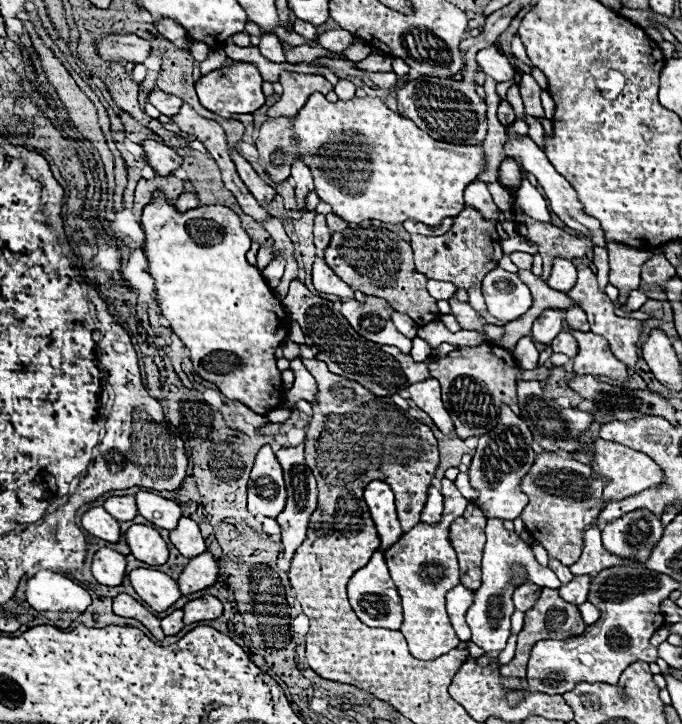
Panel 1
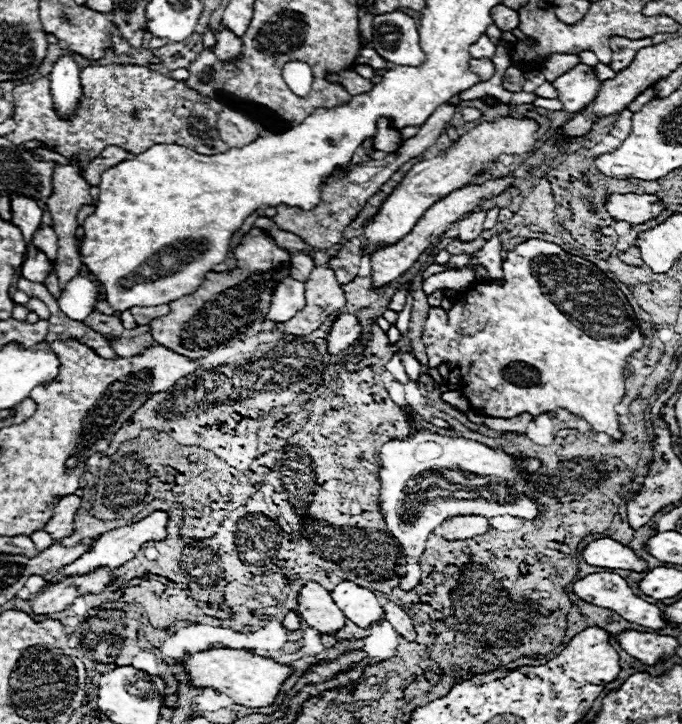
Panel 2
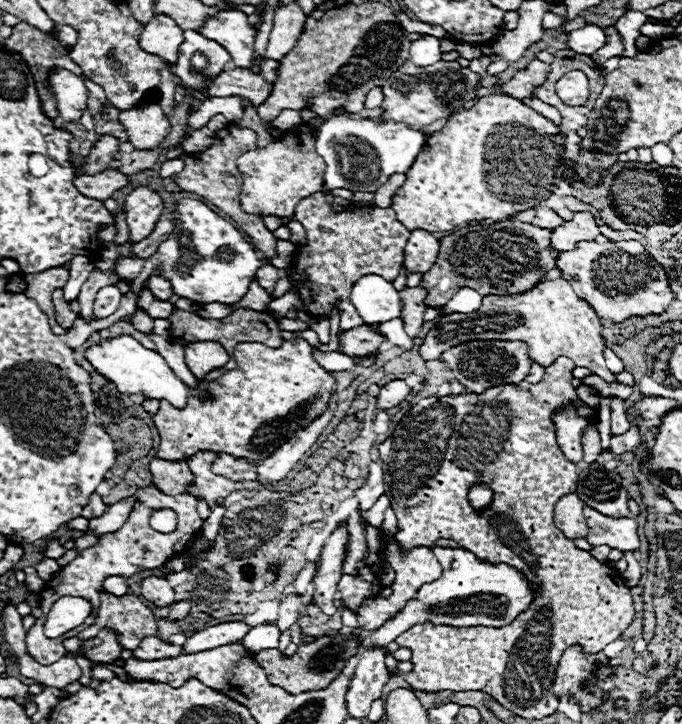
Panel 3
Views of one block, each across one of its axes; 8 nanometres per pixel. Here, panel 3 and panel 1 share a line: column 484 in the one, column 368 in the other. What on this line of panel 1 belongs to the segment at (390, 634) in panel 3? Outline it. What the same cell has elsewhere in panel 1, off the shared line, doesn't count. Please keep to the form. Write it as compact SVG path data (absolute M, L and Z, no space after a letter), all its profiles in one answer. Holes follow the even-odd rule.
M374 552L370 562L364 568L360 568L358 572L354 572L354 576L348 582L348 598L350 598L350 604L356 612L356 616L370 628L398 630L402 626L402 600L396 590L396 584L392 582L392 578L388 574L382 552Z

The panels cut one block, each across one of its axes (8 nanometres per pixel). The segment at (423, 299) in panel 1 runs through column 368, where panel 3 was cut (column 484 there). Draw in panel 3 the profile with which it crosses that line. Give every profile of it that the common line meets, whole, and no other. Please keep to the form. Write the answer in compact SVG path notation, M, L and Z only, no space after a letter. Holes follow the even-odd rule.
M502 220L484 226L472 224L442 238L436 264L422 280L422 288L428 292L426 306L444 306L464 286L474 288L482 296L512 296L538 286L542 276L556 268L560 254L550 246L550 236L550 228L540 228L520 220Z

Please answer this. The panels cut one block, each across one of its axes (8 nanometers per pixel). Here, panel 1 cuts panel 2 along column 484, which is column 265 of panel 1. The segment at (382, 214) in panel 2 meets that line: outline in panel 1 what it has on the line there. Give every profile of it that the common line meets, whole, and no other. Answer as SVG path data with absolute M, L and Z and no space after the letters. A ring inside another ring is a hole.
M314 92L294 118L272 118L264 122L256 146L264 160L264 168L274 182L288 180L292 162L298 158L304 160L314 176L314 192L320 200L330 204L336 216L354 224L360 224L362 220L402 224L406 218L414 218L428 226L440 226L444 218L458 216L465 208L464 190L484 170L482 146L438 142L412 124L412 120L392 112L380 98L370 96L328 102L324 94Z

